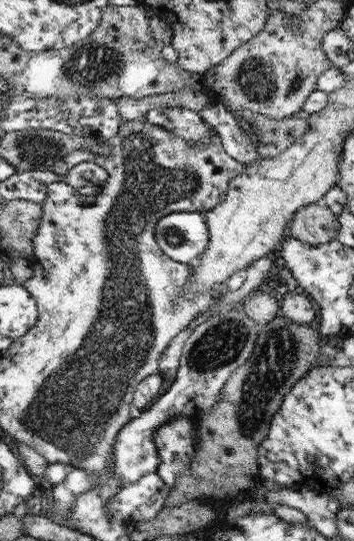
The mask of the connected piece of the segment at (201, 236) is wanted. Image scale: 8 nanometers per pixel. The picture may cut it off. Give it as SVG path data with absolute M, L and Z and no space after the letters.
M172 212L155 227L160 249L178 263L196 262L210 245L206 217L200 212Z

